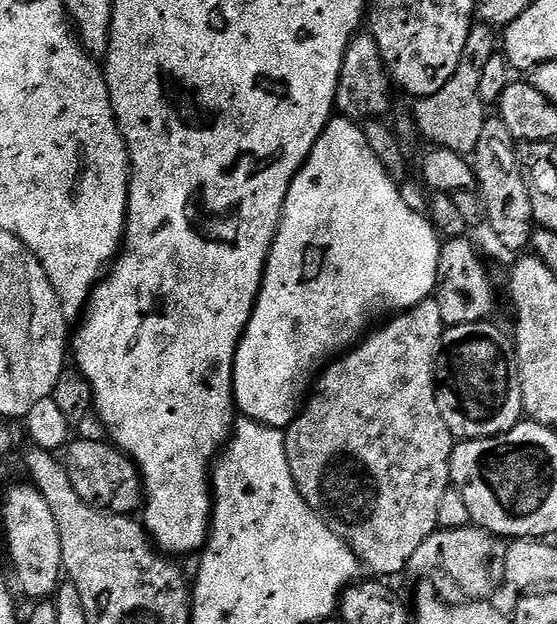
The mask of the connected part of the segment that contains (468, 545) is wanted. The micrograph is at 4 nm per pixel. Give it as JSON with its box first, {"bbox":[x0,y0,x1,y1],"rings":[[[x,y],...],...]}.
{"bbox":[407,525,496,601],"rings":[[[471,525],[468,528],[454,529],[436,529],[432,535],[420,543],[419,549],[409,559],[407,565],[407,574],[414,577],[422,577],[428,574],[436,565],[442,565],[443,569],[452,577],[459,591],[464,595],[465,600],[478,601],[487,600],[491,595],[492,579],[487,569],[492,555],[494,553],[494,544],[496,544],[493,534],[481,529],[478,526]]]}

